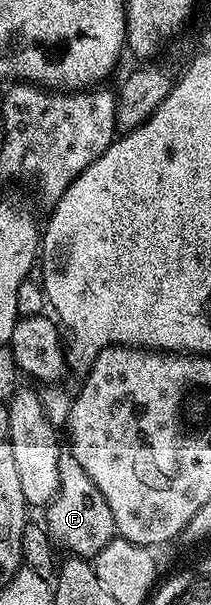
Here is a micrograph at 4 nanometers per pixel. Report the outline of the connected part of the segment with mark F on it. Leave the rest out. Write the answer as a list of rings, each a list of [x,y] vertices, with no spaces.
[[[62,452],[59,459],[59,475],[61,483],[57,498],[50,505],[44,506],[43,524],[49,531],[49,538],[58,550],[66,549],[66,554],[74,557],[92,559],[111,543],[116,534],[115,519],[111,515],[111,507],[107,507],[107,499],[103,499],[103,491],[91,483],[91,475],[79,467],[72,452]]]

